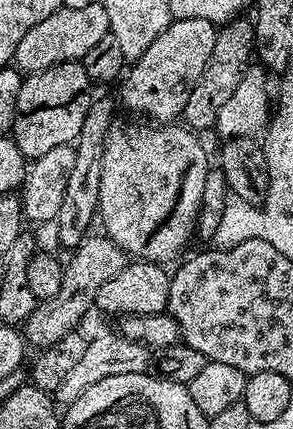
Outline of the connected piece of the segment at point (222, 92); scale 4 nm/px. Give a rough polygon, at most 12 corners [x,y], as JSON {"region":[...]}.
{"region":[[254,28],[219,29],[212,56],[183,110],[196,132],[217,125],[252,64]]}

